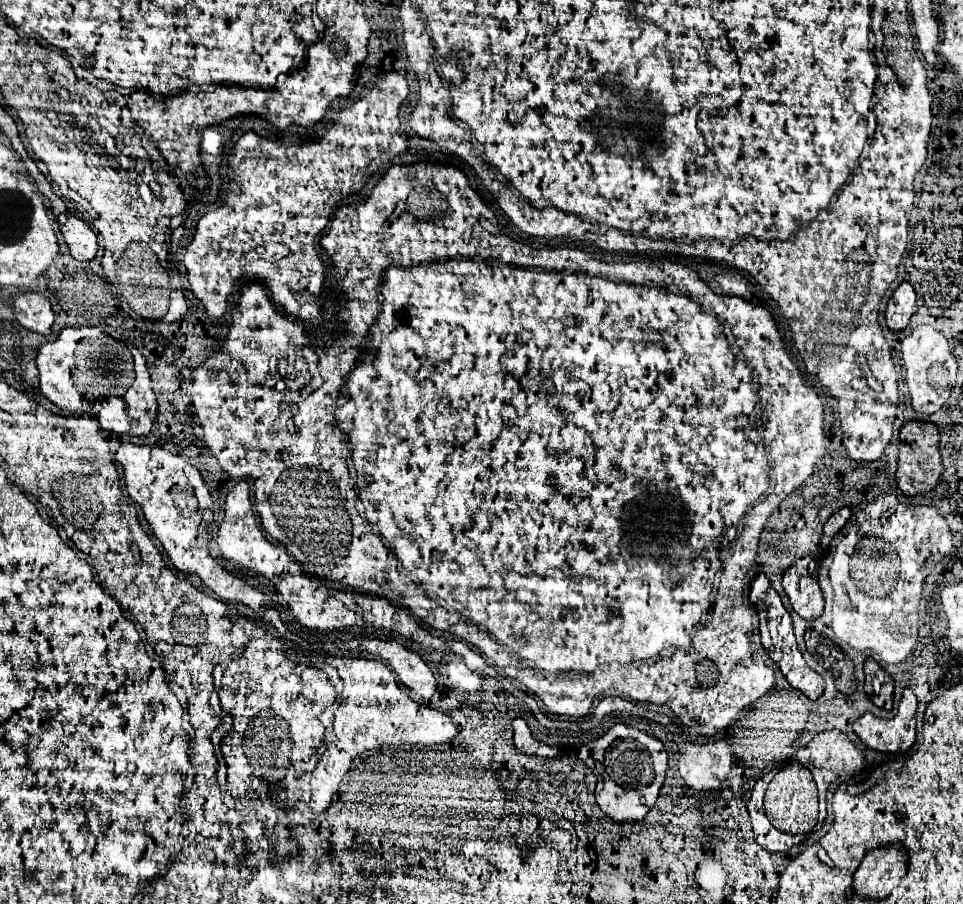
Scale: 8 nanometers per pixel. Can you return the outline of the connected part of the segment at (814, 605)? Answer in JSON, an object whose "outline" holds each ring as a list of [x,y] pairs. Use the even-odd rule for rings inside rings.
{"outline":[[[803,557],[783,573],[783,589],[793,609],[807,621],[823,613],[823,593],[817,583],[817,573],[809,571],[811,561],[811,557]]]}

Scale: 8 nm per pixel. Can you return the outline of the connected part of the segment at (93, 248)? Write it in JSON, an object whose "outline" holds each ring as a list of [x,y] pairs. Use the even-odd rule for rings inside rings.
{"outline":[[[69,215],[65,219],[65,223],[61,223],[61,233],[65,237],[65,243],[71,251],[71,255],[77,259],[77,261],[91,261],[97,253],[97,235],[91,231],[91,227]]]}

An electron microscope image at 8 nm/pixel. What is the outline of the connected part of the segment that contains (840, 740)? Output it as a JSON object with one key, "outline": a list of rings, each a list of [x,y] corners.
{"outline":[[[829,729],[829,731],[821,731],[817,733],[805,747],[797,749],[789,761],[799,761],[801,765],[805,765],[811,773],[813,773],[813,779],[817,783],[818,800],[819,800],[819,816],[818,822],[815,826],[815,831],[821,828],[827,814],[826,802],[827,802],[827,789],[831,785],[831,781],[835,781],[837,777],[845,775],[845,777],[851,777],[855,773],[859,773],[863,769],[863,755],[859,753],[859,749],[853,745],[853,741],[837,731],[837,729]]]}

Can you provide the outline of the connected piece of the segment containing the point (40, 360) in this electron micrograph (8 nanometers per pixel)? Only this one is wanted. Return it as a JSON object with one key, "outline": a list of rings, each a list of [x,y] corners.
{"outline":[[[65,327],[61,329],[59,337],[55,341],[47,341],[39,347],[37,351],[37,369],[41,373],[41,393],[47,399],[59,399],[61,391],[77,391],[71,379],[71,367],[75,365],[75,343],[79,343],[79,339],[83,339],[83,335],[87,335],[87,327]]]}

